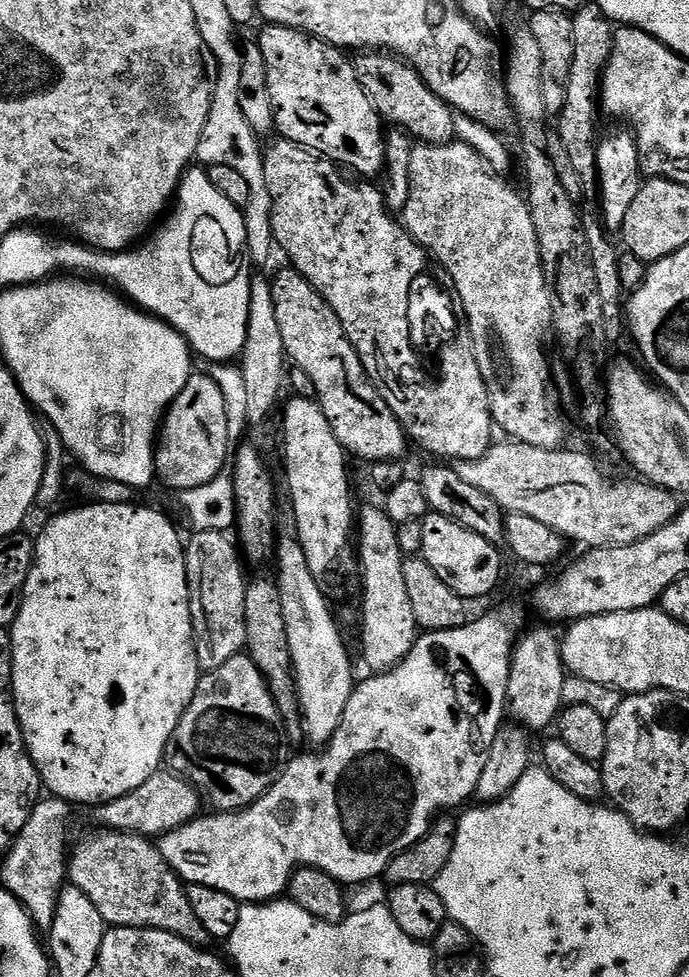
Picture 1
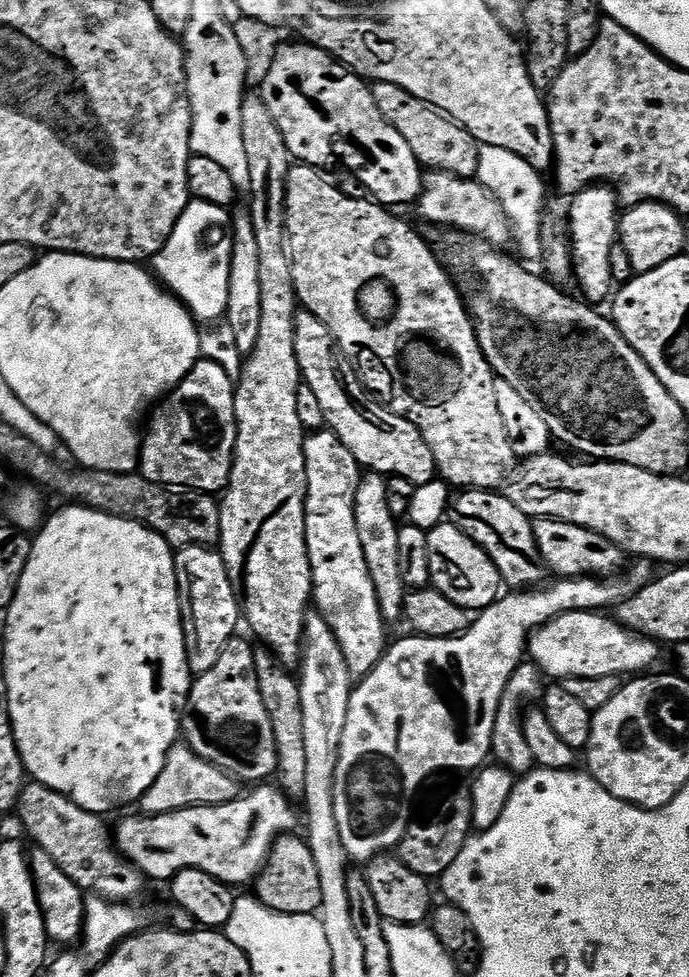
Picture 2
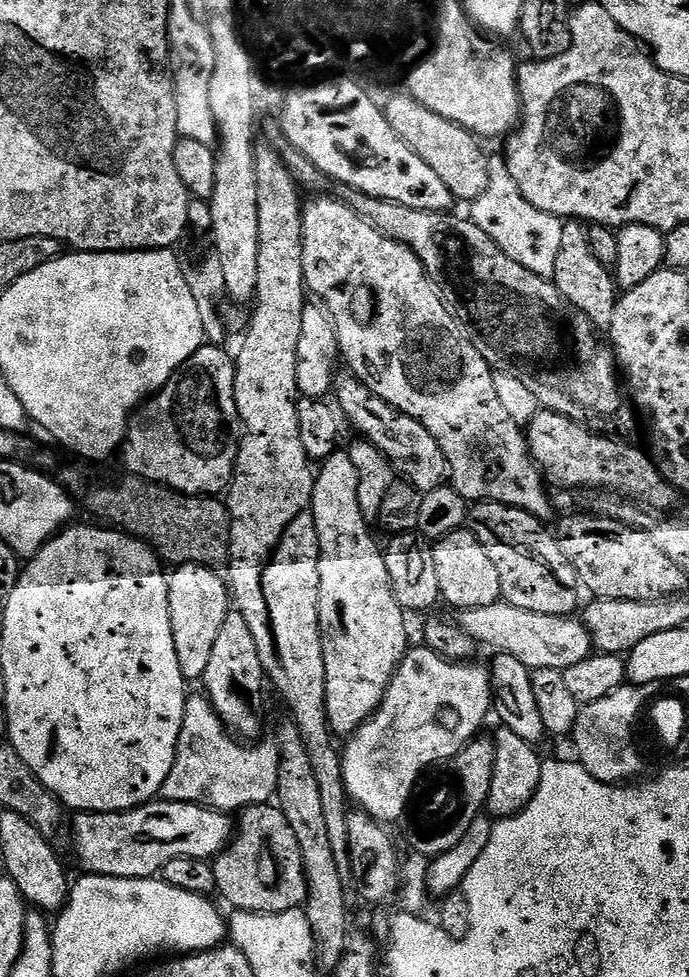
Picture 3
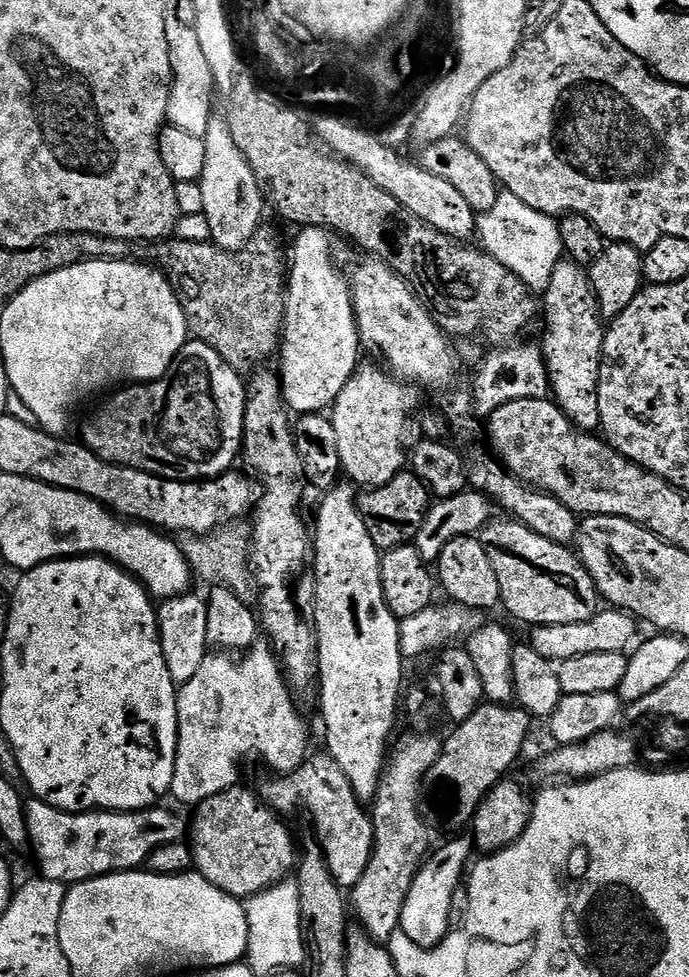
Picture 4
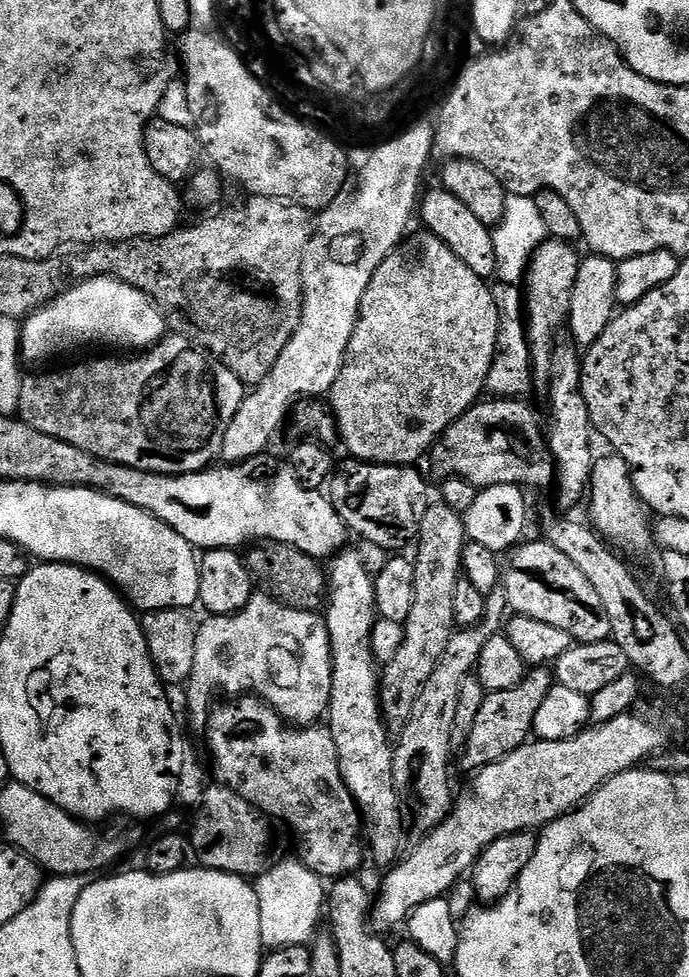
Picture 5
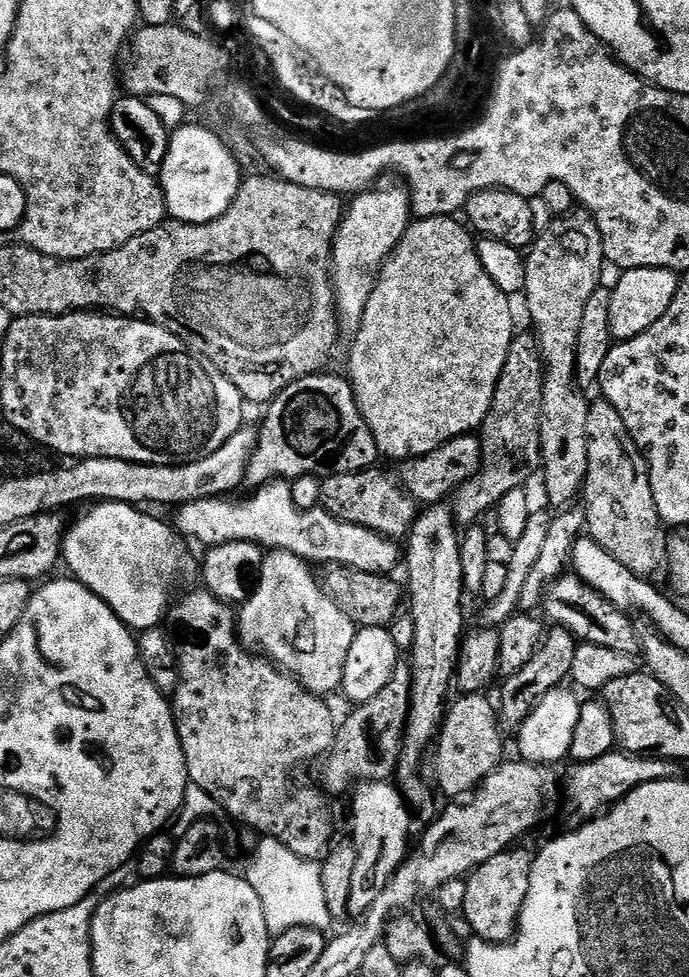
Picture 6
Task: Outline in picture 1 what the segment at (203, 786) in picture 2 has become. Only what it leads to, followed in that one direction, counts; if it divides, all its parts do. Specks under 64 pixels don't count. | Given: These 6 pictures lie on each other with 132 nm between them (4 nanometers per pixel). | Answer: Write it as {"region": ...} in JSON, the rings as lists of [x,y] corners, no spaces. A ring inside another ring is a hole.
{"region":[[[161,770],[155,772],[145,784],[138,786],[138,790],[117,800],[109,800],[107,804],[99,805],[95,812],[97,818],[104,823],[101,825],[105,829],[159,838],[166,832],[180,828],[183,824],[189,824],[201,815],[200,800],[202,801],[202,796],[197,785],[171,770]]]}

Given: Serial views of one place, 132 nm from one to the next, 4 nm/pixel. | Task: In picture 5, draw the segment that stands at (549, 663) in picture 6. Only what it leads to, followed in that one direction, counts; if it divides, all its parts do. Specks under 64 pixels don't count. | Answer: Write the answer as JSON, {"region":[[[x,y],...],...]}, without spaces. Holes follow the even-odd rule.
{"region":[[[536,666],[525,675],[518,686],[514,686],[514,690],[490,692],[485,695],[482,710],[478,712],[474,726],[467,733],[468,745],[465,746],[464,757],[460,760],[461,766],[468,774],[479,772],[481,768],[506,758],[514,750],[518,750],[518,746],[529,743],[533,735],[534,717],[537,716],[546,694],[552,687],[554,687],[553,673],[547,667]]]}

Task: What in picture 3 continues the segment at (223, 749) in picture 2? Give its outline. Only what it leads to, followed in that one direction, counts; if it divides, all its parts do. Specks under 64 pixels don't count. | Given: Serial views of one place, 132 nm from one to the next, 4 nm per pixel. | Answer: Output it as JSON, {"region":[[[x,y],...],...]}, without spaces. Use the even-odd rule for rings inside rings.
{"region":[[[229,611],[226,622],[222,622],[220,627],[218,639],[214,641],[210,666],[206,666],[202,687],[224,727],[241,741],[256,742],[263,737],[260,735],[264,732],[264,716],[260,711],[264,708],[264,684],[266,688],[264,667],[258,658],[254,633],[240,612]]]}

